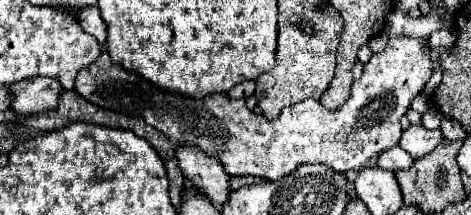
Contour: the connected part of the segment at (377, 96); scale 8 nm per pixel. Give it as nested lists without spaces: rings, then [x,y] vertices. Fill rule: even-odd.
[[[390,38],[386,48],[364,64],[362,78],[354,80],[352,94],[342,108],[330,112],[318,100],[308,98],[284,108],[276,120],[254,114],[246,108],[246,100],[232,100],[226,94],[196,100],[162,90],[136,72],[126,72],[124,76],[124,70],[112,64],[106,50],[92,66],[80,70],[74,90],[100,108],[144,118],[174,146],[198,146],[204,154],[220,160],[228,176],[258,176],[276,182],[302,164],[324,164],[340,174],[362,170],[370,158],[396,146],[402,134],[400,118],[432,76],[430,52],[428,38]]]

